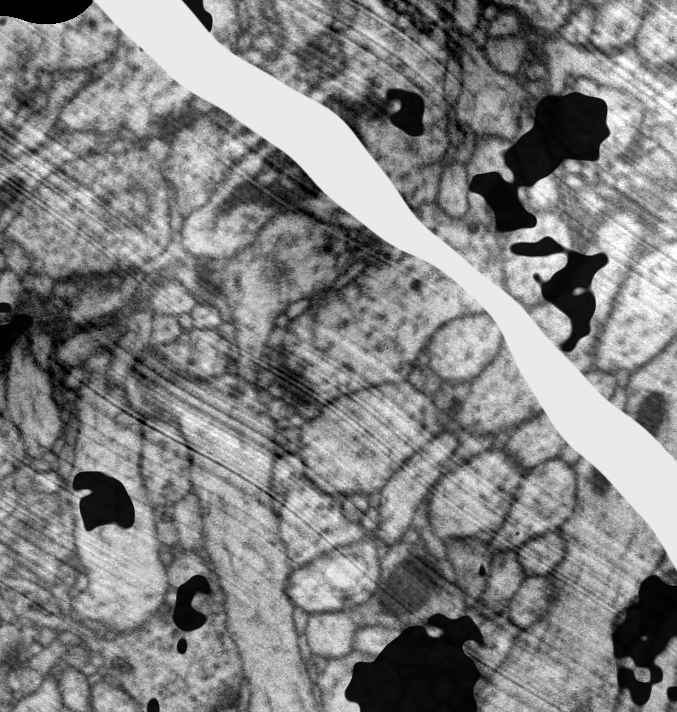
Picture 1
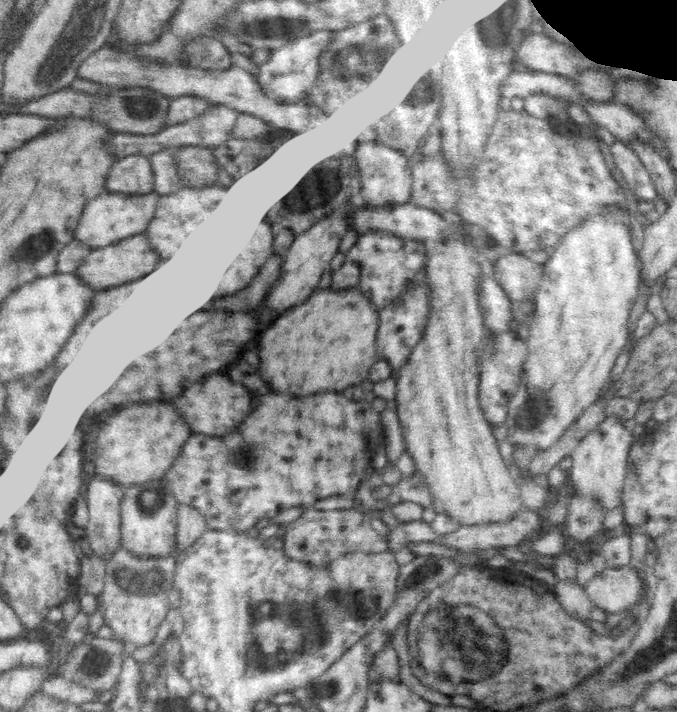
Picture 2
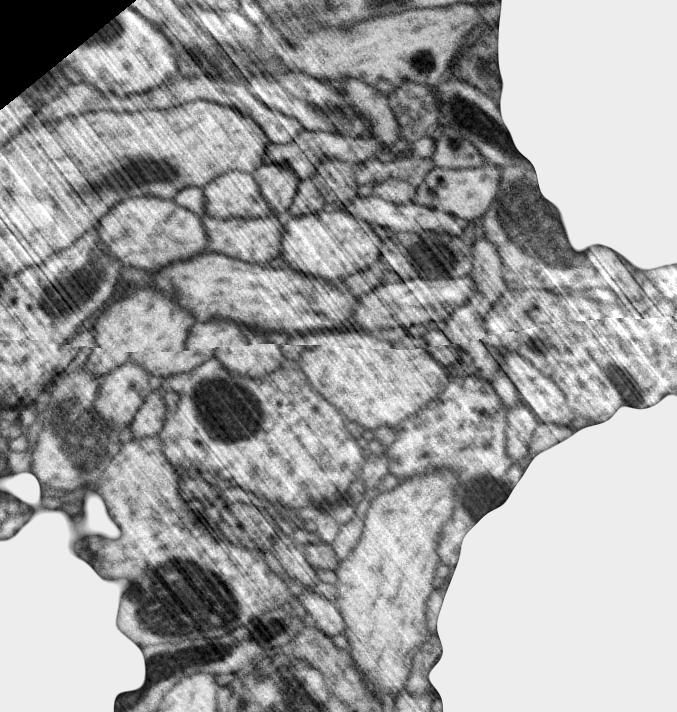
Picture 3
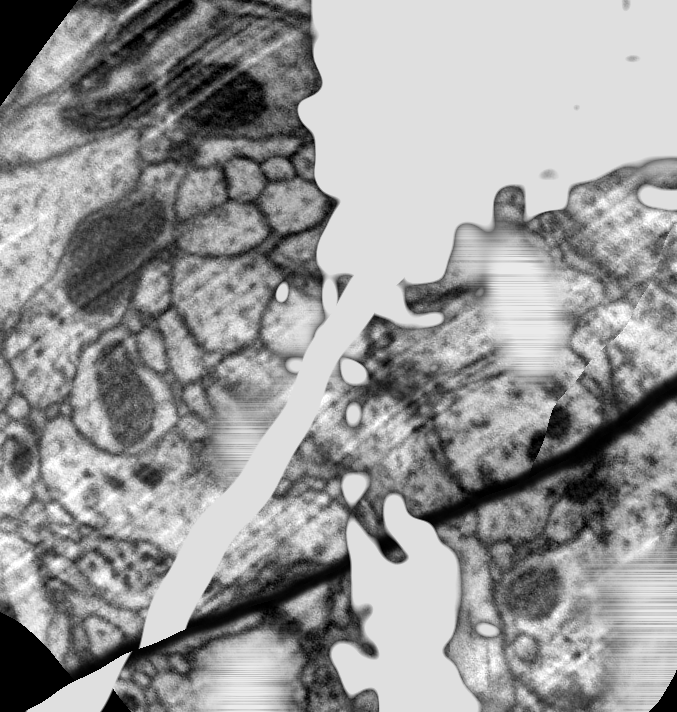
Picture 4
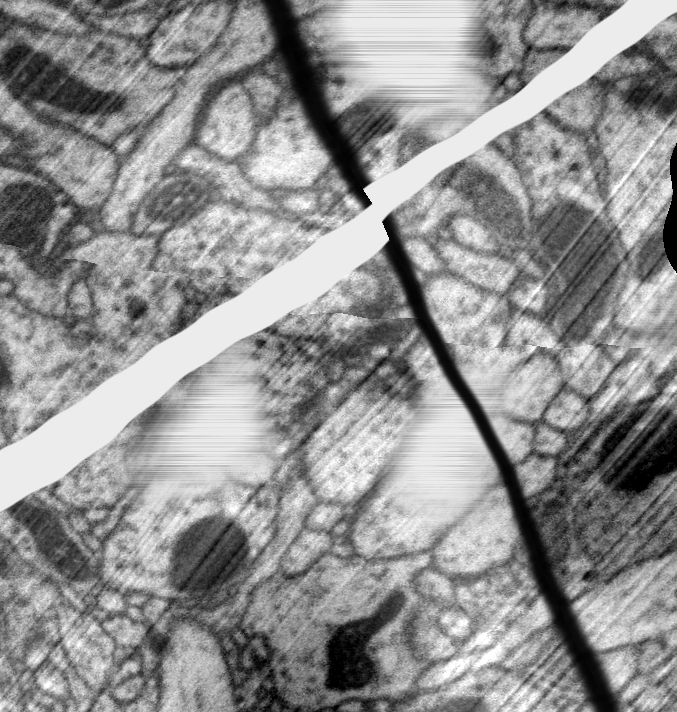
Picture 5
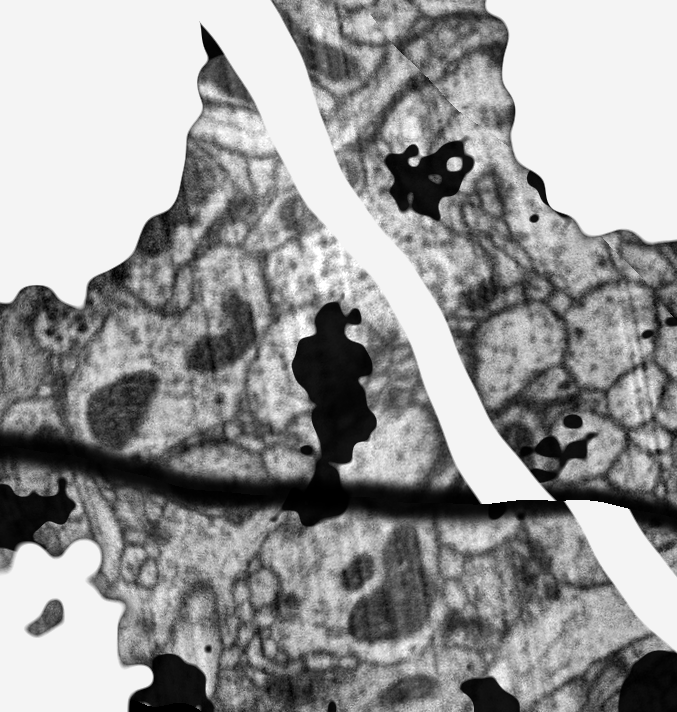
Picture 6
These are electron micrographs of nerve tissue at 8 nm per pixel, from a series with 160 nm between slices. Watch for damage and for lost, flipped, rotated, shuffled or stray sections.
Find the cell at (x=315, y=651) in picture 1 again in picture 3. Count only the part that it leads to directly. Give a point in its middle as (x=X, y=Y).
(x=464, y=328)

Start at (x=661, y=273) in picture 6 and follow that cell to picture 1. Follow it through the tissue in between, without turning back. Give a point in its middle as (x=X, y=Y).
(x=454, y=192)

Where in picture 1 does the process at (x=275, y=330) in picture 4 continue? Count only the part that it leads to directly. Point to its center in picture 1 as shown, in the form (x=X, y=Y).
(x=459, y=352)

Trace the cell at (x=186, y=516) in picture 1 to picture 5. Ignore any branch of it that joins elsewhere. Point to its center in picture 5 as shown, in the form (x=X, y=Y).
(x=311, y=546)

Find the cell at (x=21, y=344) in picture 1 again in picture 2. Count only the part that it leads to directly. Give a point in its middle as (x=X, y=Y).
(x=599, y=461)

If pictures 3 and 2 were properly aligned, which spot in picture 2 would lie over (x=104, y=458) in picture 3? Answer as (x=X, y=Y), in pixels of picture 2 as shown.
(x=172, y=563)

